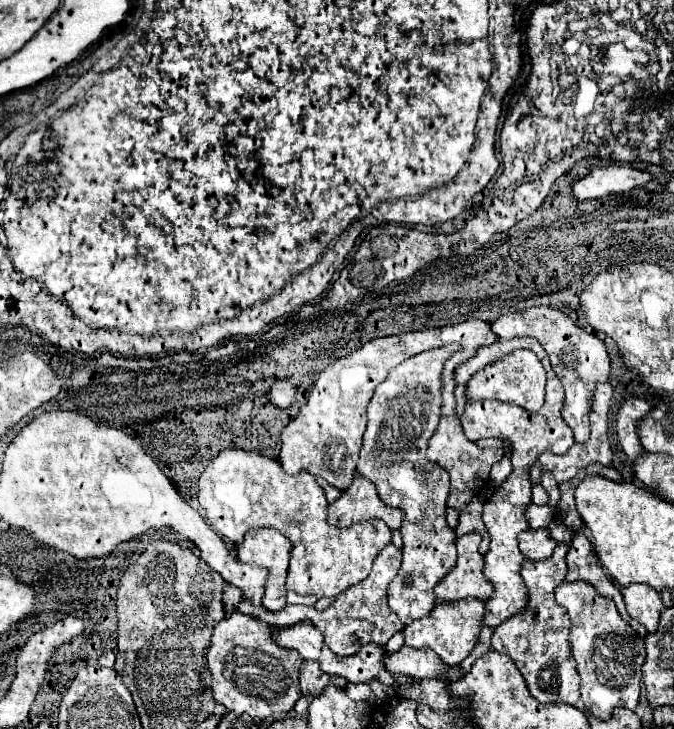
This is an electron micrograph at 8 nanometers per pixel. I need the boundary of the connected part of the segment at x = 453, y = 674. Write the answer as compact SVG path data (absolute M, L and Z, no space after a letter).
M403 645L395 653L387 653L387 657L383 657L383 665L393 677L405 675L413 679L427 679L427 677L437 677L439 673L443 673L445 679L463 677L457 665L447 667L445 663L439 661L439 657L435 657L431 649L411 649L407 645Z

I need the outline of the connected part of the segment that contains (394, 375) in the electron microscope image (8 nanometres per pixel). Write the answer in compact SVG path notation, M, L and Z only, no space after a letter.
M447 345L441 349L419 353L401 365L397 365L389 377L375 389L375 395L367 407L367 431L363 437L359 461L357 461L357 473L367 477L375 487L383 503L389 507L403 509L403 525L399 527L403 537L403 563L397 573L397 577L389 583L387 595L389 595L389 609L397 613L397 617L403 621L403 625L409 625L413 619L421 619L435 607L435 593L433 587L455 567L457 549L455 549L455 533L449 529L445 521L445 509L447 509L447 493L449 493L449 475L445 469L433 465L427 461L427 441L435 433L439 423L439 409L441 409L441 369L445 359L451 357L451 353L457 349L457 345Z

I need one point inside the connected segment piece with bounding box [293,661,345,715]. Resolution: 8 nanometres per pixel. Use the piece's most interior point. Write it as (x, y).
(312, 680)

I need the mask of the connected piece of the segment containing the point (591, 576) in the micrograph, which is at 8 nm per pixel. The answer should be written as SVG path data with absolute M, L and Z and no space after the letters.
M575 533L575 539L569 545L567 551L567 577L565 581L587 581L591 585L595 585L595 589L599 589L599 593L603 593L603 597L611 597L619 609L619 614L641 635L645 637L647 631L639 622L630 618L626 612L625 603L621 591L609 581L609 577L605 575L603 567L599 567L597 557L593 553L593 547L587 539L585 533Z

